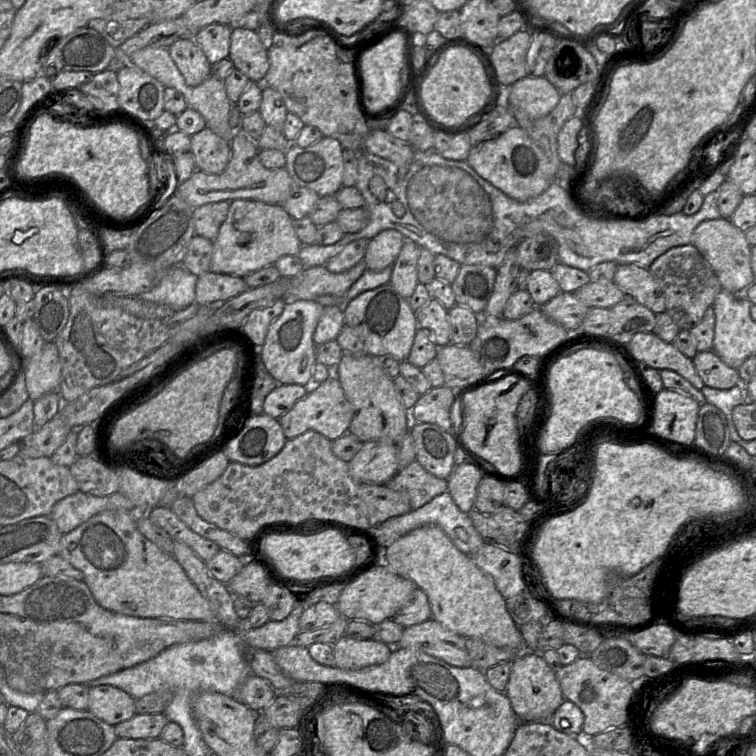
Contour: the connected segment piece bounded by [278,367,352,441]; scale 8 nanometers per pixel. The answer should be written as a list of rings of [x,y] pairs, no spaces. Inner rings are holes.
[[[328,367],[330,377],[308,388],[308,393],[278,419],[286,439],[295,438],[307,431],[315,431],[330,441],[346,434],[352,419],[352,407],[336,378],[336,367]]]

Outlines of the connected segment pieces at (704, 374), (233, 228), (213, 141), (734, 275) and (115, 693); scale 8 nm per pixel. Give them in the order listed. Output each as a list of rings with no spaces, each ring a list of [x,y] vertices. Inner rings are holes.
[[[713,350],[697,352],[693,363],[705,386],[728,390],[741,384],[738,370],[725,364]]]
[[[248,199],[230,201],[228,214],[213,240],[210,271],[247,277],[264,267],[274,265],[283,256],[297,256],[302,243],[293,227],[293,219],[282,205]]]
[[[207,126],[191,136],[191,148],[196,169],[208,174],[220,174],[230,160],[230,142]]]
[[[729,218],[707,219],[700,222],[691,235],[691,243],[709,263],[719,279],[722,289],[733,294],[743,294],[754,283],[751,268],[751,246],[745,232]]]
[[[95,686],[89,689],[88,711],[105,723],[115,726],[136,715],[136,700],[115,686]]]

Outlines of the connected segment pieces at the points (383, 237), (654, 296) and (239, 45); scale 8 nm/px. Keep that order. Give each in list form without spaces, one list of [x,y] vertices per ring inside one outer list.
[[[392,229],[383,230],[370,239],[363,259],[367,270],[381,271],[392,266],[405,242],[405,237]]]
[[[619,264],[613,282],[637,302],[655,314],[666,310],[664,293],[648,268],[636,264]]]
[[[244,28],[232,29],[228,58],[251,83],[264,82],[269,69],[268,53],[256,31]]]

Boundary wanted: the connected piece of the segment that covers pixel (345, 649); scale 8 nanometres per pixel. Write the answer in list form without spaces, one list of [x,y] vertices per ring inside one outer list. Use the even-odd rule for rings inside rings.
[[[344,635],[333,645],[334,667],[359,670],[379,665],[388,660],[392,649],[376,638],[356,639]]]

